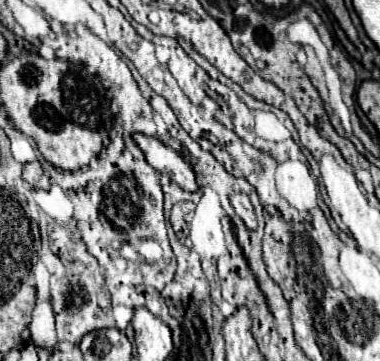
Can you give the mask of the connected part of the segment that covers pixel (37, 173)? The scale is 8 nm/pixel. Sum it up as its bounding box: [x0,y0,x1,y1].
[23,160,51,190]

